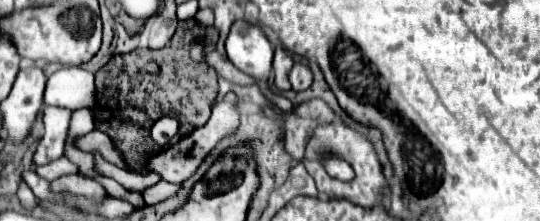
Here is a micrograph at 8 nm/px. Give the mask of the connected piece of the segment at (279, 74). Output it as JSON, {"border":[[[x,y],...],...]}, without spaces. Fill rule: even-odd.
{"border":[[[280,43],[276,46],[272,62],[274,86],[276,86],[280,92],[288,92],[288,90],[292,90],[292,88],[290,88],[290,82],[288,82],[288,70],[292,68],[294,61],[292,53],[281,47],[283,46]]]}

